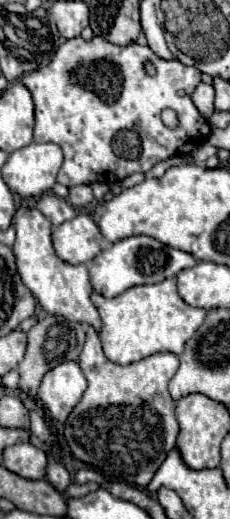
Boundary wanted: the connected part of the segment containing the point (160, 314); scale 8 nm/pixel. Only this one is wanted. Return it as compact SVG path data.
M175 278L147 286L133 286L115 298L105 298L93 292L91 300L101 316L99 340L103 344L103 352L115 364L131 364L157 352L181 354L187 340L205 320L203 308L185 304L177 294Z

